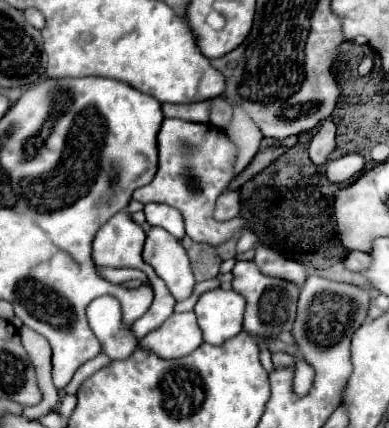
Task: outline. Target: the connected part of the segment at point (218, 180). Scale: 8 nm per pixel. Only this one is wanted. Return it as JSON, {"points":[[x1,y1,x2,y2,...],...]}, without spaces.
{"points":[[167,118,161,124,161,132,157,136,159,146,159,170,151,184,133,192,133,200,141,204,163,202,181,212,185,220,185,232,195,242,209,242,213,246,229,240,235,232,243,230,243,218,235,218,233,222,215,222,213,206,217,196,227,188,235,162,235,146,227,140,227,136,211,124,195,124,179,118]]}

